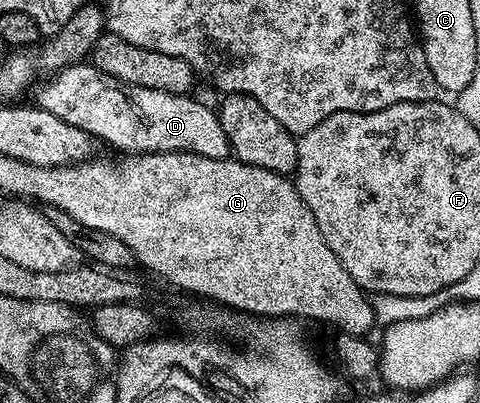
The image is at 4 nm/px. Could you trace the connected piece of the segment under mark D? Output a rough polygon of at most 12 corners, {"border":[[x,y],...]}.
{"border":[[65,65],[37,106],[129,154],[228,157],[192,95]]}

